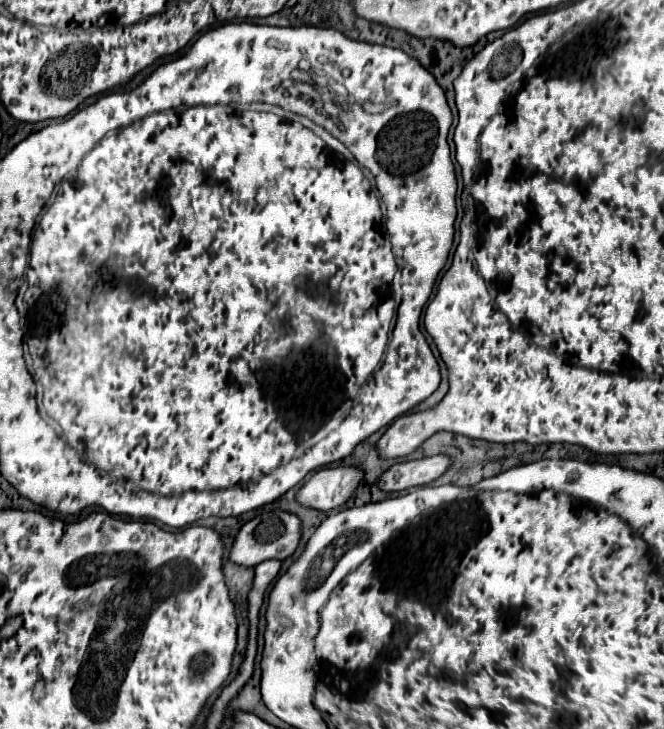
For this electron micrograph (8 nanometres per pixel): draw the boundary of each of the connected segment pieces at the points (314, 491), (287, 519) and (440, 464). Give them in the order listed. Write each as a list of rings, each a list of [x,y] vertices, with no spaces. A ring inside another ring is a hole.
[[[325,468],[315,472],[295,494],[297,504],[315,510],[335,510],[345,504],[363,480],[359,468]]]
[[[283,510],[263,512],[241,526],[241,530],[237,532],[237,536],[233,540],[229,560],[233,564],[241,564],[241,566],[255,566],[255,564],[261,564],[271,558],[285,560],[287,556],[291,556],[295,552],[295,548],[299,544],[299,536],[301,536],[301,522],[295,514],[283,512]]]
[[[439,454],[421,460],[407,460],[387,468],[377,480],[379,490],[383,492],[401,492],[413,486],[423,486],[439,478],[451,466],[451,458]]]

